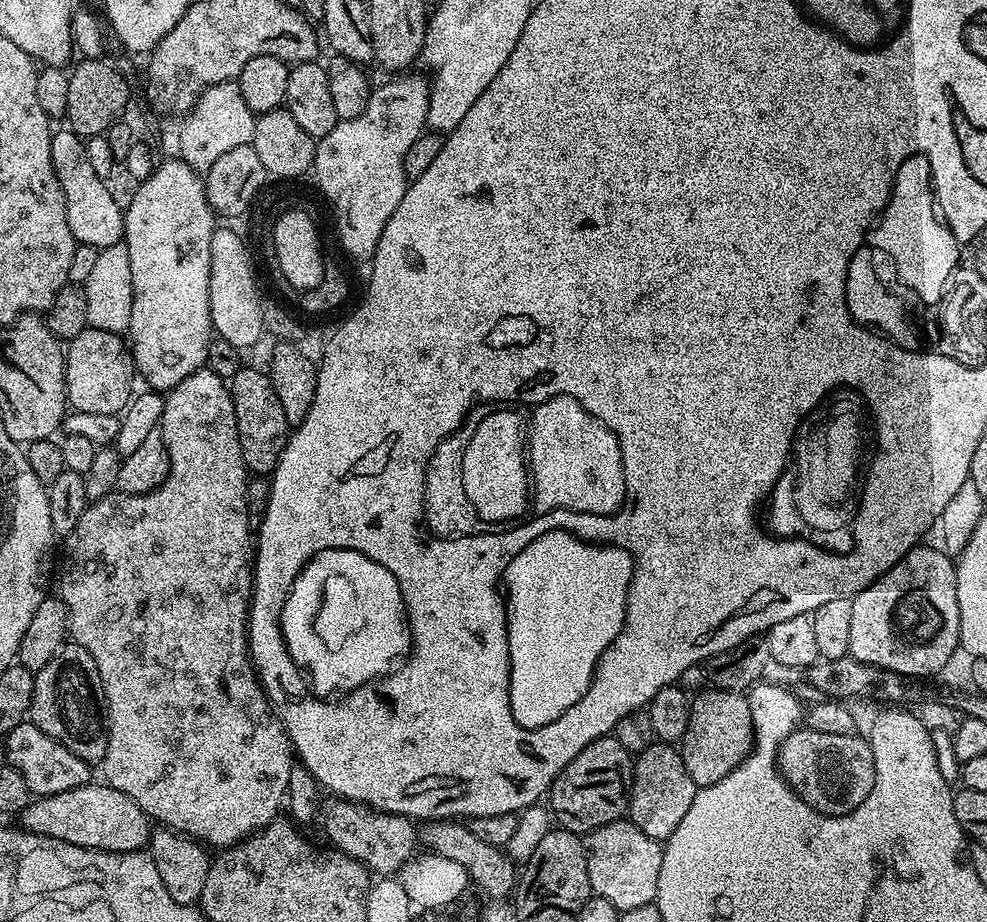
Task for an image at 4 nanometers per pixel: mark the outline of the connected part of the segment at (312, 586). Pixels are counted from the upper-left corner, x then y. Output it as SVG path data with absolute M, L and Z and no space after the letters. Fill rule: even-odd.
M336 544L328 548L316 548L312 555L304 556L304 564L292 572L291 590L300 592L300 600L296 606L292 606L296 612L288 612L288 616L294 616L294 626L280 628L280 632L295 664L300 660L314 660L312 664L316 681L310 685L313 693L322 688L335 690L338 694L338 686L348 686L349 693L387 676L409 655L412 646L412 608L408 608L408 596L404 596L404 584L400 584L400 576L396 576L396 572L392 572L384 560L368 556L368 548L344 548L344 544ZM322 606L326 610L326 628L342 628L342 640L348 638L348 644L342 644L342 652L336 652L336 646L330 646L328 652L328 648L312 632L314 616L318 616Z

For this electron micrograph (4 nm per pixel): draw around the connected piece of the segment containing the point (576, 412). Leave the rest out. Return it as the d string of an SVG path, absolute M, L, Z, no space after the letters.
M552 400L552 404L544 404L544 408L540 408L540 412L536 412L536 424L532 424L532 456L536 456L536 488L528 488L528 492L532 492L532 496L536 496L536 500L532 500L532 504L540 504L540 508L544 508L544 512L547 512L548 508L560 505L573 507L587 505L594 509L596 516L608 513L609 509L617 510L623 504L624 487L623 479L621 479L623 464L616 449L615 437L603 422L588 420L588 416L584 416L584 412L580 412L580 408L576 408L576 404L572 404L572 400Z

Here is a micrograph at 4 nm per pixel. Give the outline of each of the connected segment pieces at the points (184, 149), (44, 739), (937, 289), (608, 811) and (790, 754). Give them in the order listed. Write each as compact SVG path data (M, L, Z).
M237 81L216 83L200 93L199 99L187 113L178 134L179 157L192 168L206 172L210 165L235 146L251 143L255 113L252 113L246 100L242 98L241 88Z
M25 722L14 726L8 736L3 737L2 744L8 751L7 763L26 778L26 786L30 786L33 797L53 796L74 790L78 786L89 783L93 779L89 761L78 758L62 742L50 738L37 724Z
M922 154L912 155L905 162L902 162L896 171L888 203L881 211L878 221L869 229L866 237L867 245L870 248L877 253L888 254L896 262L898 266L896 276L899 282L906 289L914 291L922 301L930 304L930 306L937 305L943 296L962 249L960 242L954 238L947 224L939 218L935 204L929 158Z
M609 734L590 742L574 762L570 762L556 776L550 789L550 801L556 811L555 823L568 832L587 834L598 826L621 819L628 810L632 786L633 753L628 752L615 735Z
M809 726L797 727L796 731L782 742L779 752L776 754L776 762L780 766L780 773L784 780L795 792L814 810L818 810L823 816L841 816L850 814L859 804L866 802L870 790L876 784L876 763L872 753L871 743L864 740L860 734L822 734Z

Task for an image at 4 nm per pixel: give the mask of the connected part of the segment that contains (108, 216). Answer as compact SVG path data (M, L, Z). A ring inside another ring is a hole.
M67 126L61 128L61 132L53 131L50 158L58 186L62 186L62 194L66 198L66 222L70 222L70 234L74 234L77 245L85 244L97 249L121 243L124 238L122 204L116 201L115 194L108 189L109 181L98 178L80 135Z

